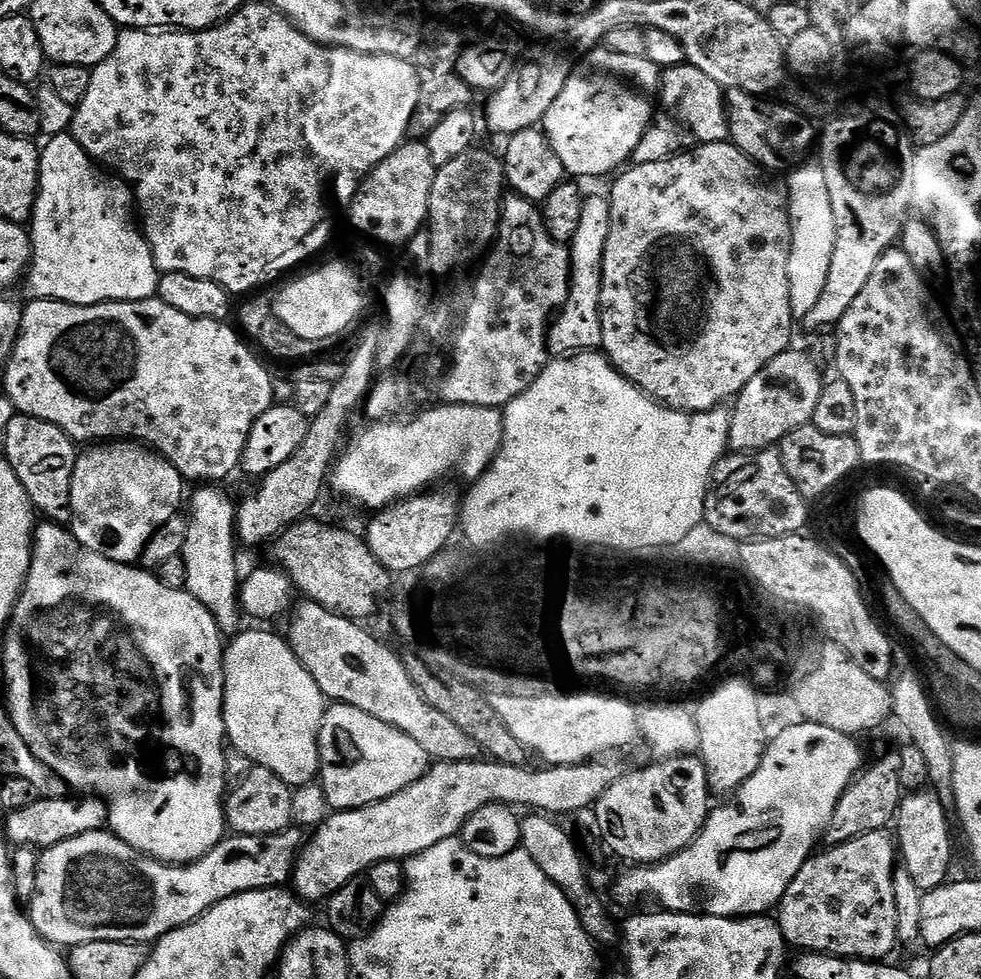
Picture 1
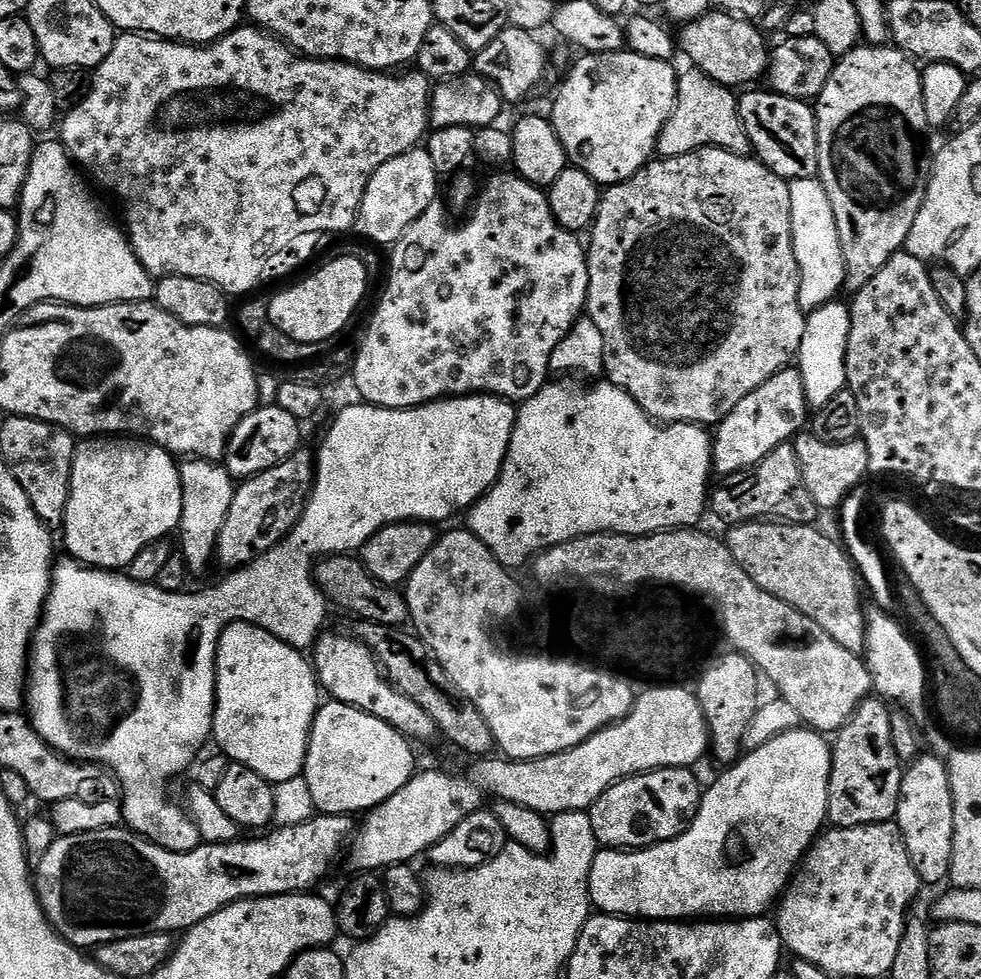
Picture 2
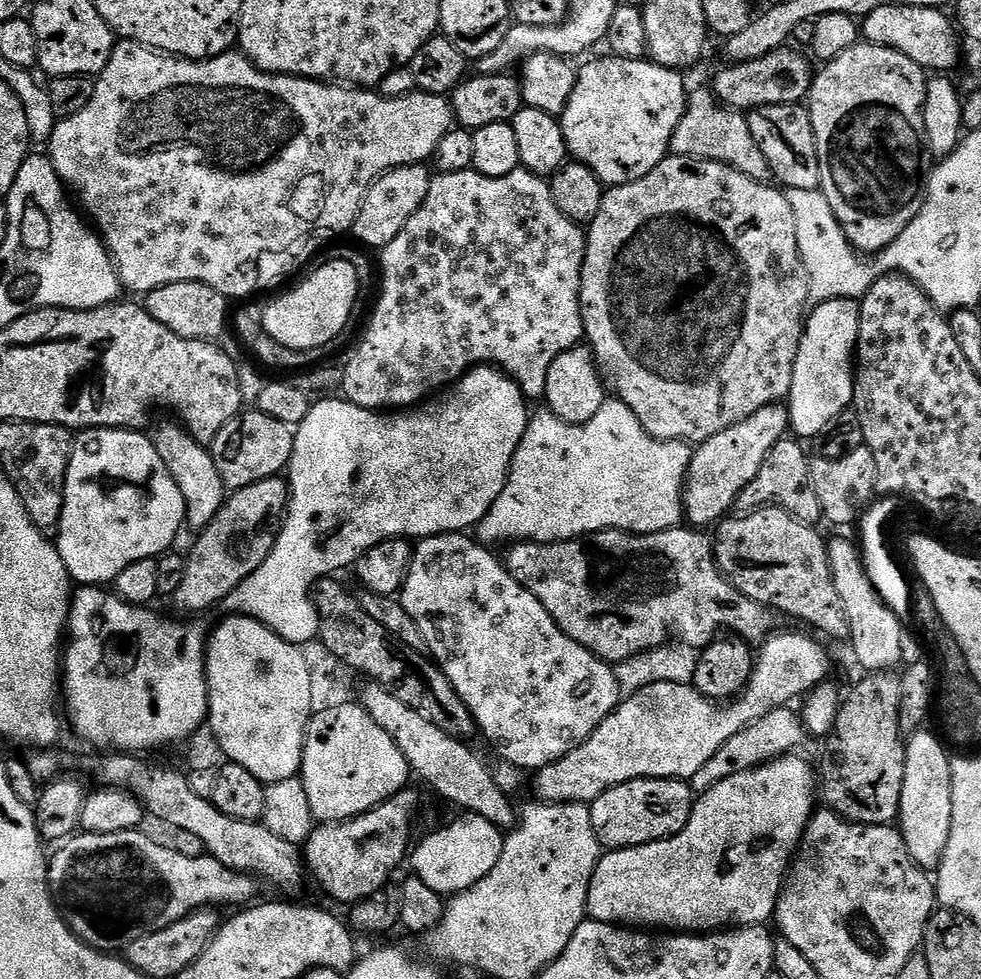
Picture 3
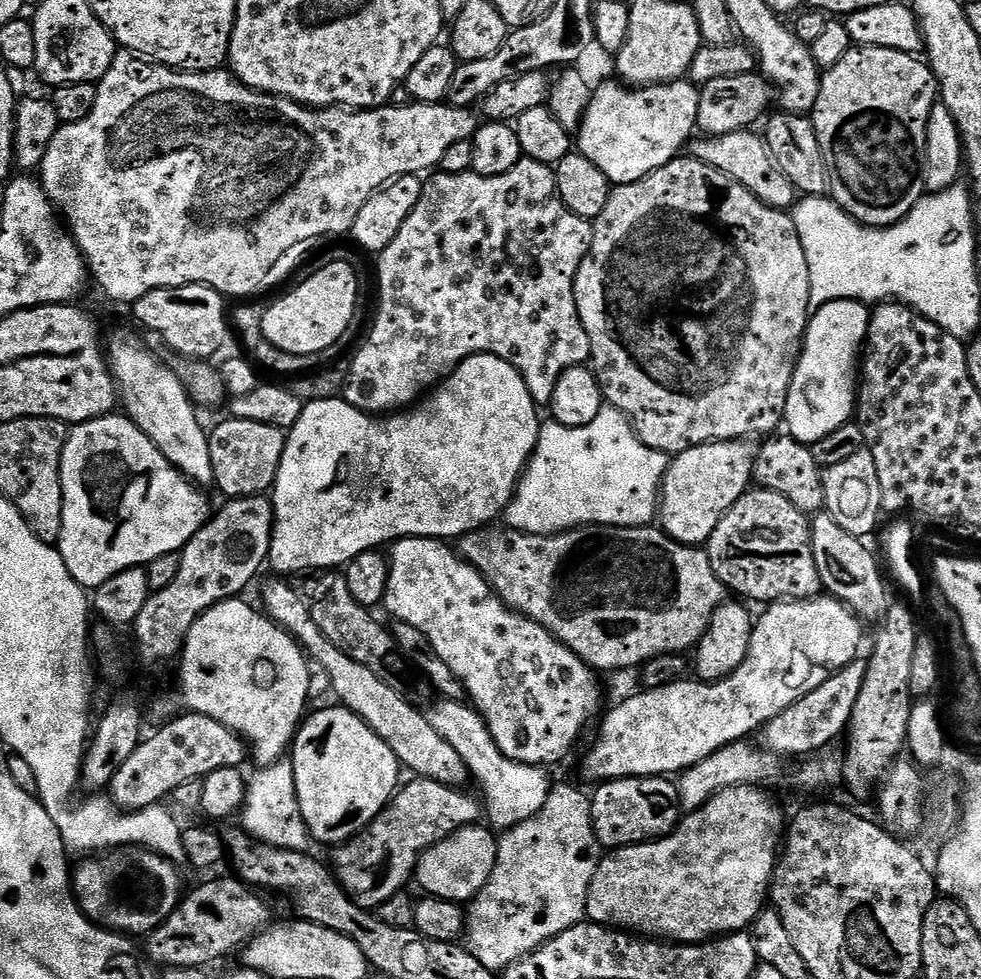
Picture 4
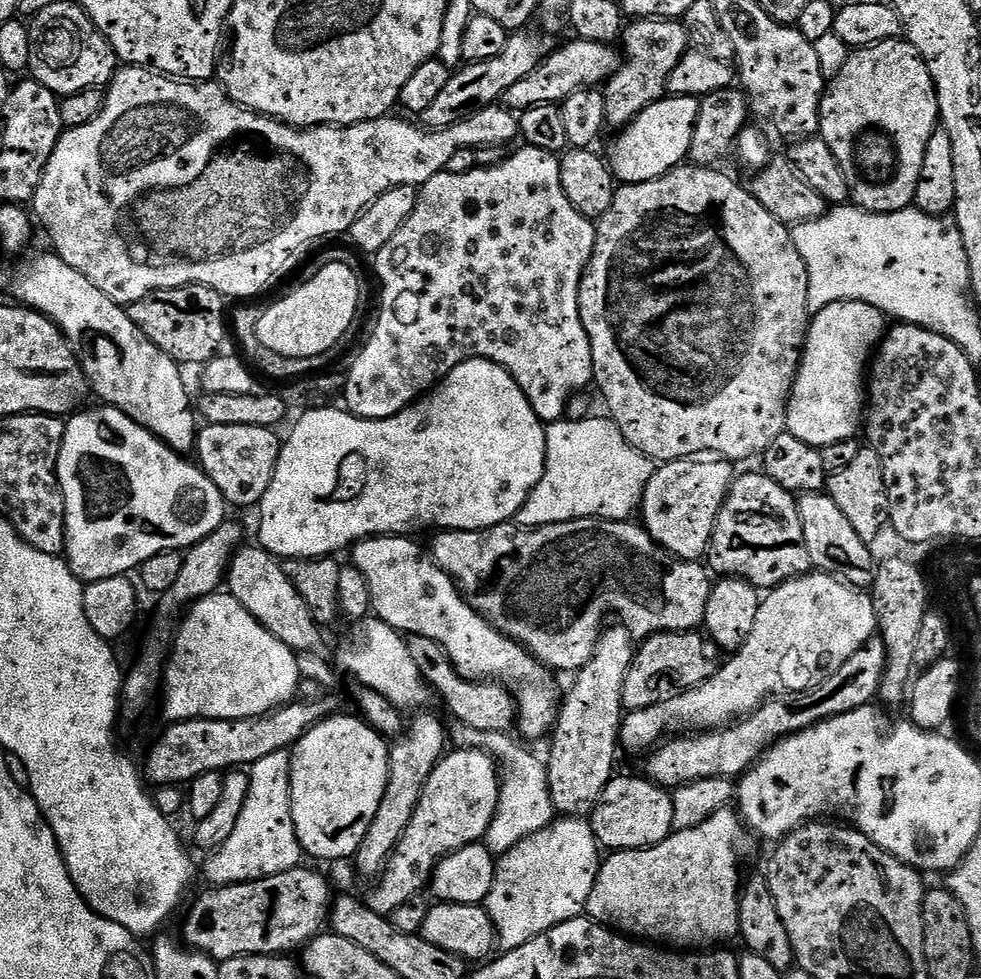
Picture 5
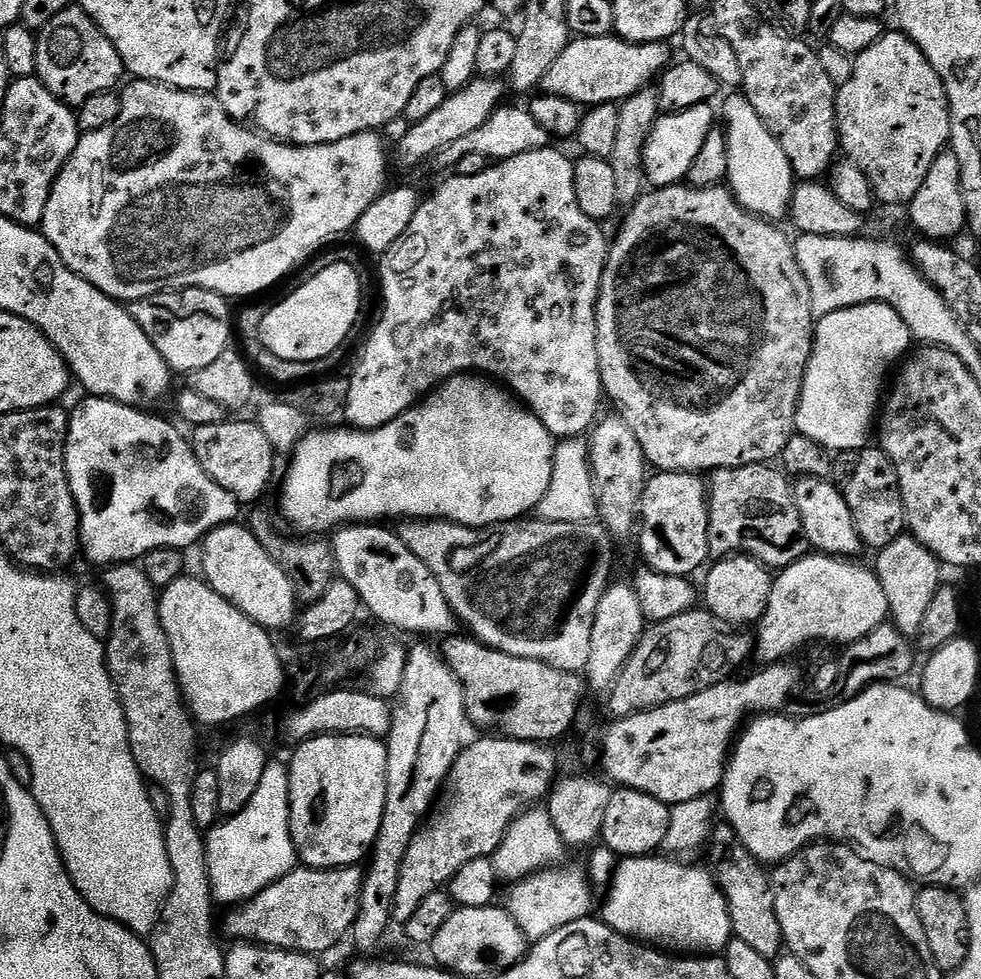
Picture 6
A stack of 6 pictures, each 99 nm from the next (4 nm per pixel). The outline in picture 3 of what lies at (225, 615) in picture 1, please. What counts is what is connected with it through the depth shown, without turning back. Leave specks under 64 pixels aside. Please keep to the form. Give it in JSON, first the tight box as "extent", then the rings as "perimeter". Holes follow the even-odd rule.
{"extent":[150,423,226,530],"perimeter":[[[179,423],[160,424],[150,432],[150,439],[154,450],[158,450],[158,458],[166,462],[170,470],[170,478],[182,490],[184,499],[184,519],[187,527],[193,530],[205,528],[210,522],[214,522],[214,514],[222,510],[226,499],[226,489],[222,482],[222,474],[218,474],[218,466],[214,466],[214,458],[211,451],[205,445],[200,444],[188,433],[187,428]]]}

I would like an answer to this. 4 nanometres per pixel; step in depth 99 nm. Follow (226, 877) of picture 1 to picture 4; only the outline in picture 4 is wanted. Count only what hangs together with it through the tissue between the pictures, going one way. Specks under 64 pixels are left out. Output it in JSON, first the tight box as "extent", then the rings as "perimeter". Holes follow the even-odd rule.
{"extent":[72,776,482,937],"perimeter":[[[416,776],[397,791],[387,808],[357,836],[335,849],[334,875],[358,906],[379,910],[386,898],[405,891],[416,875],[420,856],[450,834],[481,823],[482,804],[464,788],[451,788],[425,776]],[[129,846],[118,848],[101,855],[99,858],[84,858],[80,865],[75,865],[72,877],[72,895],[80,904],[80,908],[88,915],[88,919],[102,928],[114,932],[127,934],[129,937],[143,937],[153,932],[170,914],[180,905],[182,891],[180,892],[180,872],[173,861],[152,852],[149,848]]]}

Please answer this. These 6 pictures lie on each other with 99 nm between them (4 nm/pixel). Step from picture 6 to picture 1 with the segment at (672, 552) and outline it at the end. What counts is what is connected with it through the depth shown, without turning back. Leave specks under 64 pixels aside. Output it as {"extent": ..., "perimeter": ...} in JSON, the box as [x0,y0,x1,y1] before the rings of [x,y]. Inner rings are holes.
{"extent":[728,350,826,453],"perimeter":[[[789,350],[778,354],[734,398],[730,411],[728,446],[733,453],[760,452],[764,448],[776,448],[790,430],[811,424],[814,406],[818,406],[818,394],[826,383],[820,377],[820,368],[804,352]]]}

